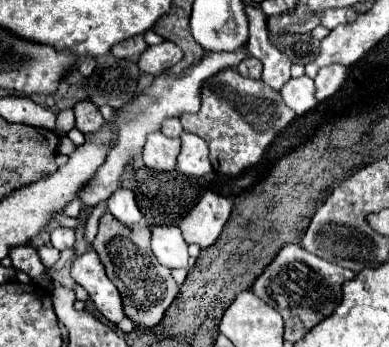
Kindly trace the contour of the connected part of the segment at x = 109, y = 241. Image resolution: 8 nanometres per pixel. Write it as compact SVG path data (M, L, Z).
M105 212L99 220L99 234L93 242L109 280L115 284L123 298L123 312L135 326L151 328L161 322L165 310L171 306L179 294L179 284L173 280L171 270L161 266L149 248L149 228L147 226L123 226L115 220L111 212Z

